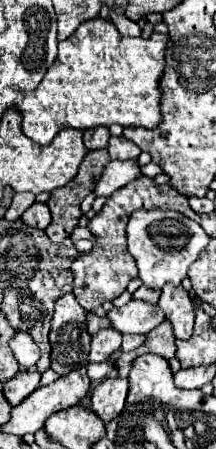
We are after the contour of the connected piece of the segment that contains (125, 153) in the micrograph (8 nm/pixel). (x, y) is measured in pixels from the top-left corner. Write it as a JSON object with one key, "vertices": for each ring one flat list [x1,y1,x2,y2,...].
{"vertices":[[111,137,107,149,111,159,137,159,141,155,141,149,125,137]]}

